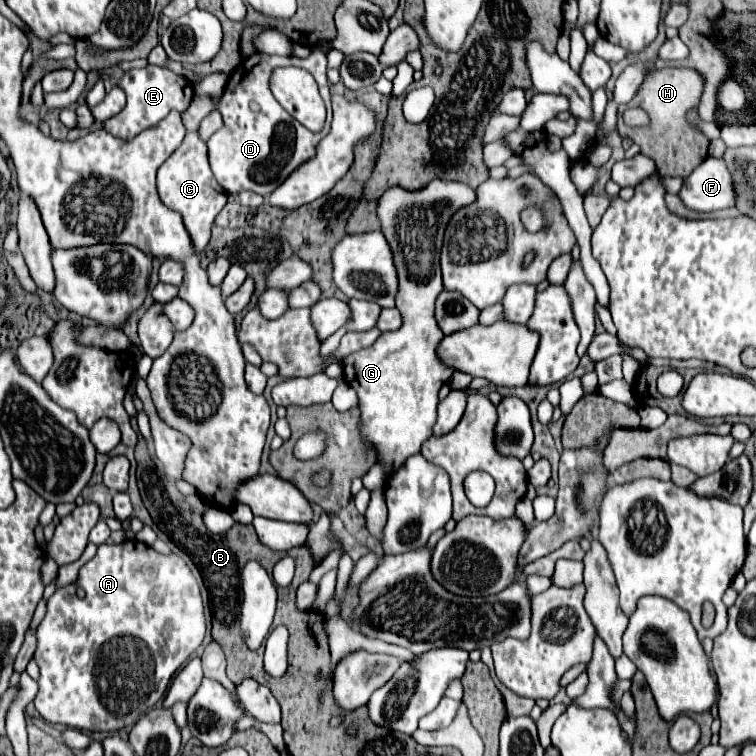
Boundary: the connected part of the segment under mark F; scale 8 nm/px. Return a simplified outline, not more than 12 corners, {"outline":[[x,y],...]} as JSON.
{"outline":[[707,157],[683,183],[695,211],[737,205],[731,171]]}

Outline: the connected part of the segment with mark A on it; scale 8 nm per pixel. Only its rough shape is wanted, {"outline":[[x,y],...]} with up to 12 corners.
{"outline":[[105,543],[37,627],[45,721],[131,727],[201,645],[181,557]]}

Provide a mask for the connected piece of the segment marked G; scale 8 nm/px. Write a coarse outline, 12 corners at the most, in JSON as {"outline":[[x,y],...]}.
{"outline":[[457,181],[379,199],[403,329],[345,357],[363,439],[391,475],[431,437],[445,335],[481,311],[443,291]]}

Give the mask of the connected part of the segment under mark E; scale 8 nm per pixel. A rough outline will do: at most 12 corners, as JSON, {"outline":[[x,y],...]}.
{"outline":[[157,65],[127,71],[127,105],[105,131],[131,139],[194,97]]}

